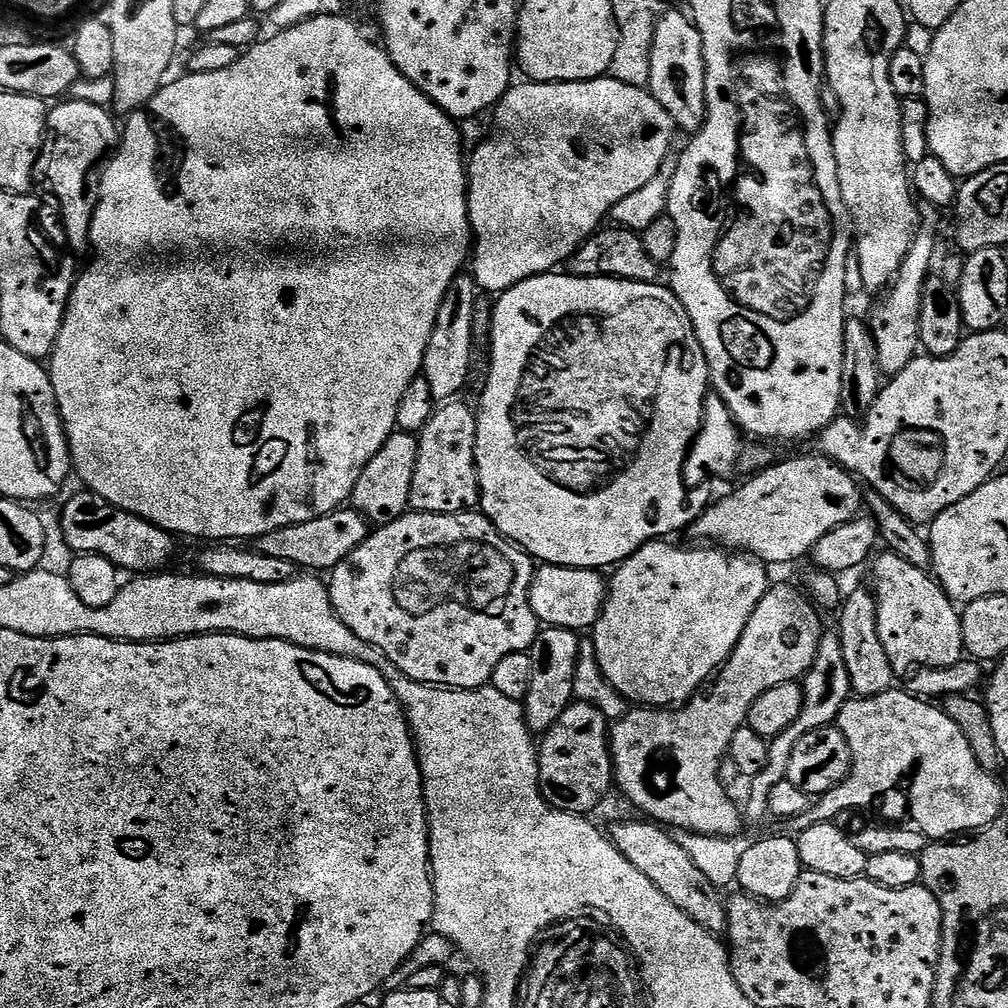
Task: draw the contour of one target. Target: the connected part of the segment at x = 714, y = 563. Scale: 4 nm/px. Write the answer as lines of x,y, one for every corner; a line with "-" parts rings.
661,538
642,545
611,573
604,609
590,636
602,674
618,694
636,706
673,709
688,703
738,646
746,622
770,587
769,569
747,554
733,554
719,546
679,548
668,543
672,542

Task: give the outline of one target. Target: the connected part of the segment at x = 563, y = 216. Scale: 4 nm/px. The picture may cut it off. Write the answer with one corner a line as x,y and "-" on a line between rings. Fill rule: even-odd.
601,78
599,80
579,80
578,82
570,82
569,84
537,84
535,82
517,83
515,86
509,87
508,93
503,96
499,104
494,109
492,124
490,120
490,131
485,135
484,139
475,145
476,153
471,153
470,159
467,161
466,167
468,170
468,220
472,223
472,239
474,241
474,259
471,261
470,270
474,275
477,289
483,290
493,294
499,294
510,290
514,286
518,286
518,282
526,282
535,276
542,276
551,273
559,264
567,265
571,261
572,255
580,248
580,245
593,235
609,219
611,210
614,206
618,206
618,202
622,202
622,198
630,198
630,194
634,194
634,190
642,190
642,186
646,186
646,182
650,182
662,170
662,166
673,155
672,153
672,139
678,136
678,129
676,124
670,118
670,114
666,114
666,110
659,104
658,101
648,91
647,87
639,88
638,86
630,86
626,82
618,82
611,78

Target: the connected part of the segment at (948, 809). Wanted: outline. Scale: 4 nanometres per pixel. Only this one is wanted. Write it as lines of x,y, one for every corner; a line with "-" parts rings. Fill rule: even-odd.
889,690
884,693
882,702
876,708
881,716
868,716
865,720
852,720
848,728
843,729
844,737
852,755
852,769
848,771
848,777
834,790
819,797
808,807
801,816
791,817
791,831
799,834
810,830
815,824
827,824
839,821
843,812
851,808
868,810
868,800
876,796
876,792
884,792
884,788
892,788
900,776
912,776
912,805
910,806
910,820
919,828
929,841
946,840
955,838
961,834
976,832
985,828
990,822
994,822
1005,811
1004,788
996,781
997,777
986,771
974,758
974,750
970,748
966,733
955,725
940,706
929,702
927,699
912,695
907,690

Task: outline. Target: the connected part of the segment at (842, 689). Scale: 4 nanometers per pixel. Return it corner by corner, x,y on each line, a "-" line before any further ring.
825,631
824,637
820,639
818,654
814,654
814,662
808,673
802,678
802,687
804,689
804,705
798,718
794,718
794,722
790,722
790,726
786,726
786,730
782,730
782,734
771,737
768,745
767,766
762,773
751,777
749,781
750,797
746,802
744,801
744,816
749,823
760,822
769,815
770,790
778,782
787,779
790,754
793,752
794,746
798,746
798,742
806,734
819,728
835,725
848,696
853,695
850,674
846,674
846,658
842,658
842,642
835,631

